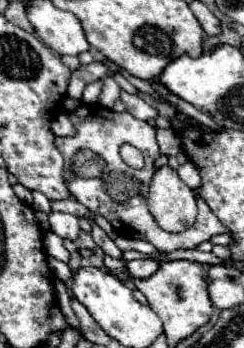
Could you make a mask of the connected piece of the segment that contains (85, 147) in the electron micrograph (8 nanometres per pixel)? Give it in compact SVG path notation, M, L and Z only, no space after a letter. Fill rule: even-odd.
M80 104L68 116L72 116L76 134L66 136L66 138L56 138L56 148L64 156L68 190L78 202L82 202L88 210L96 212L98 216L108 218L112 214L112 220L108 222L114 226L114 230L120 236L140 238L154 244L160 252L172 252L178 248L196 248L200 242L206 242L216 234L228 234L228 230L212 214L212 210L202 198L198 198L196 222L184 232L170 234L156 224L156 220L152 218L146 206L148 184L154 174L154 158L160 154L154 126L150 126L144 120L136 120L128 112L116 114L114 110L108 110L100 104ZM122 144L132 144L138 150L142 150L144 160L146 160L142 170L134 170L124 164L124 160L118 154Z

